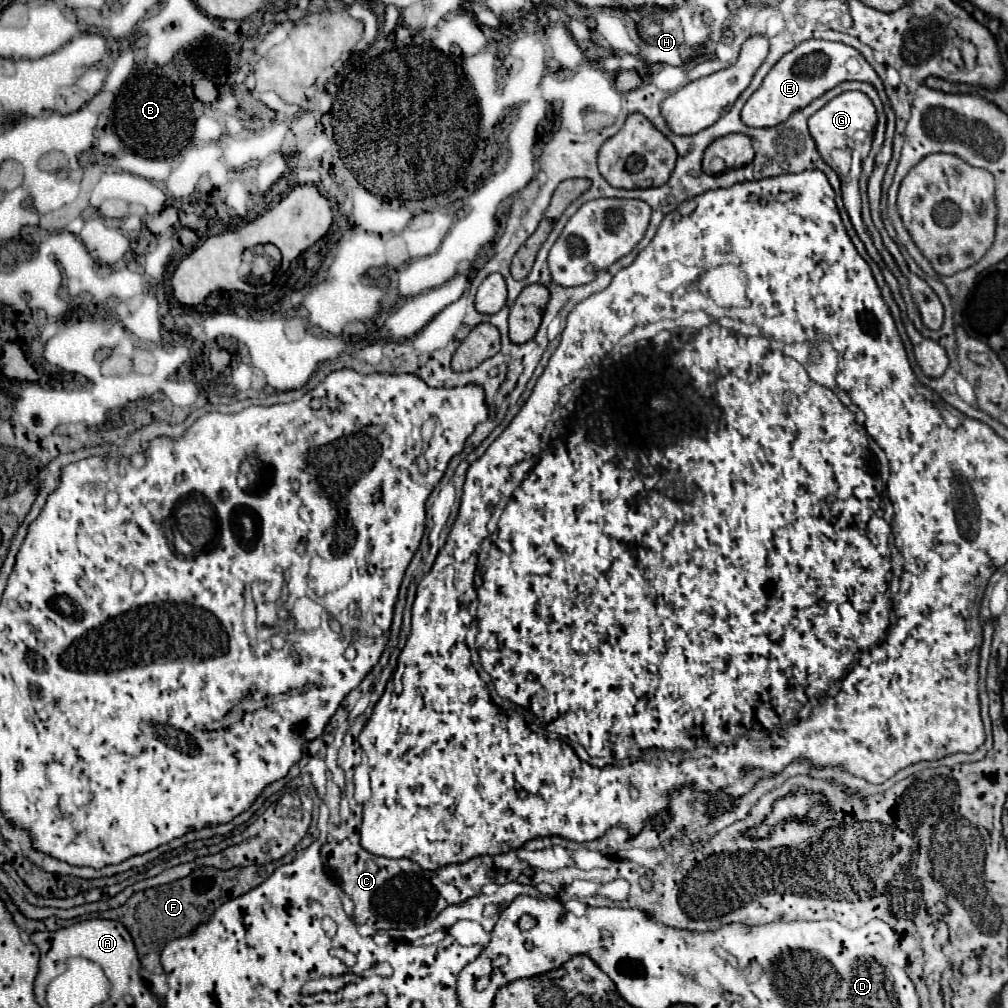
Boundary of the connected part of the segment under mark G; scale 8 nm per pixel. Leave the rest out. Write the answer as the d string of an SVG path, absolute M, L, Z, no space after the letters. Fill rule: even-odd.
M844 92L844 94L836 96L824 108L820 108L814 116L810 116L810 120L808 120L810 136L814 138L816 148L818 148L820 156L822 156L822 160L830 168L840 170L836 166L836 160L834 160L834 150L850 150L850 166L848 166L846 172L842 172L842 178L840 178L840 182L842 182L842 200L844 200L844 206L848 210L848 216L850 216L850 220L852 220L852 224L854 224L860 240L866 246L866 252L880 266L880 264L884 264L884 260L880 258L880 254L876 252L876 248L872 244L872 238L864 230L864 222L862 222L862 216L860 216L860 190L858 190L858 178L860 178L860 170L862 170L862 160L870 152L874 128L876 128L876 110L874 110L870 98L866 94L862 94L862 92ZM856 136L858 136L858 144L854 140Z

